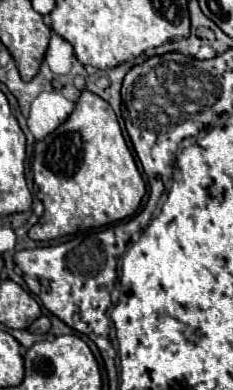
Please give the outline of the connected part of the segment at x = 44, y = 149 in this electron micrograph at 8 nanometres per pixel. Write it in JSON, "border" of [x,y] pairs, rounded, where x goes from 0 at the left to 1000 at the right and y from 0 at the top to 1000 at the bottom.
{"border":[[[356,231],[348,251],[322,262],[322,282],[236,338],[150,369],[150,410],[142,410],[150,472],[167,477],[167,513],[193,528],[167,569],[124,590],[133,615],[236,615],[339,590],[433,585],[485,569],[524,567],[571,554],[622,503],[622,467],[588,436],[579,405],[536,369],[519,344],[519,323],[485,277],[425,251],[416,241]]]}

